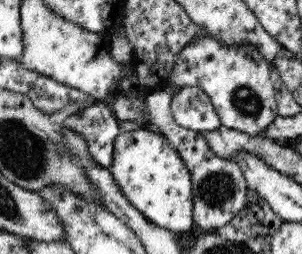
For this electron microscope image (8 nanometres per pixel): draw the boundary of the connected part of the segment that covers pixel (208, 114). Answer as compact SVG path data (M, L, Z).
M198 86L175 91L170 101L175 122L194 131L214 131L221 119L206 92Z

